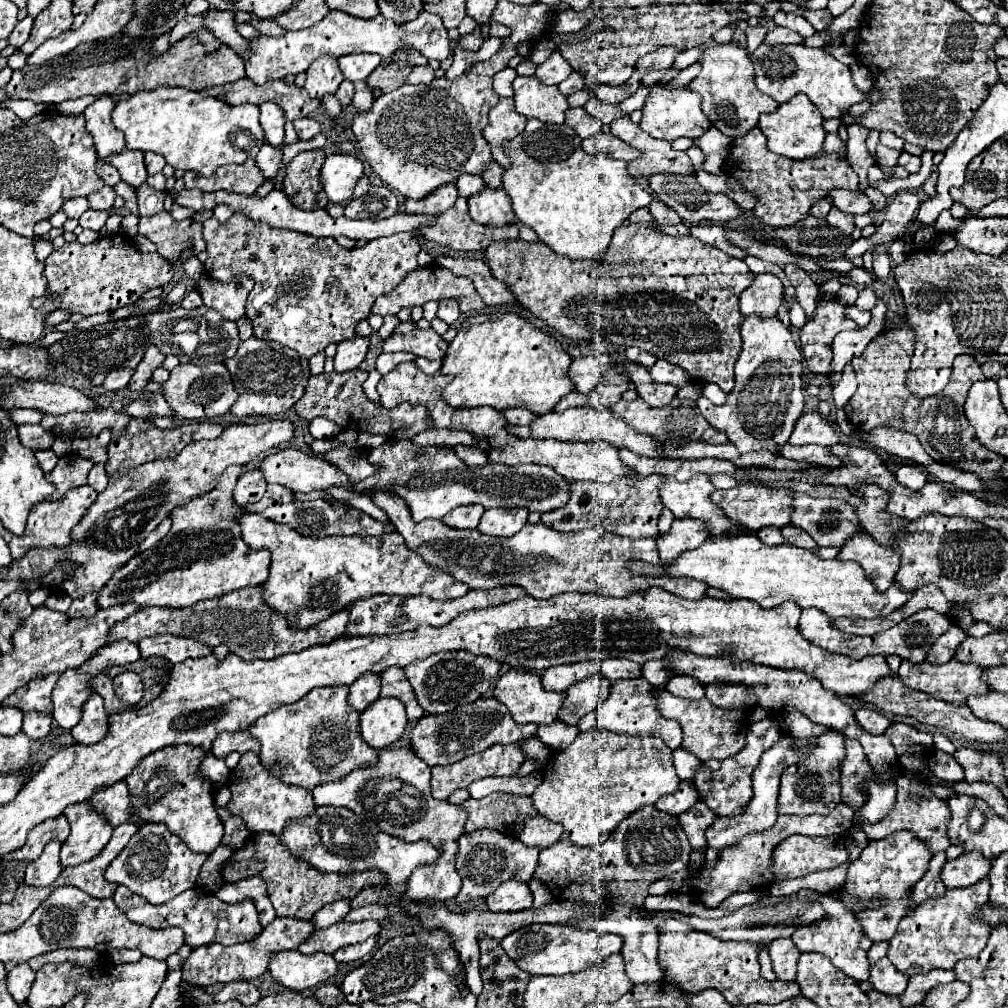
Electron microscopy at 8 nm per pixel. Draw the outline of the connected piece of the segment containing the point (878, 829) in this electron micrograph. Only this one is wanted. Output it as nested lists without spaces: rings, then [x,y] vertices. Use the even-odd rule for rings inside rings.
[[[899,776],[899,780],[897,780],[897,802],[895,802],[895,808],[879,824],[869,824],[863,830],[865,830],[865,834],[867,834],[869,840],[873,840],[873,838],[885,838],[885,836],[889,836],[889,834],[893,834],[897,830],[909,830],[909,832],[913,832],[919,840],[923,840],[929,846],[931,854],[937,854],[937,852],[945,852],[951,846],[951,842],[947,840],[947,832],[945,832],[945,828],[947,828],[947,816],[949,816],[949,812],[947,812],[945,800],[935,800],[935,796],[927,796],[927,786],[923,782],[911,780],[907,776]],[[911,790],[917,792],[913,798],[909,794]]]

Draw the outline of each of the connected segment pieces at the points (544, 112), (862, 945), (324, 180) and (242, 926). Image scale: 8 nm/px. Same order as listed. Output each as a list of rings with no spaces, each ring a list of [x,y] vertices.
[[[533,76],[515,78],[515,110],[527,118],[537,118],[545,124],[563,124],[567,98],[559,94],[557,86],[543,86]]]
[[[823,894],[821,906],[825,910],[825,918],[811,922],[807,926],[809,934],[793,934],[791,940],[795,942],[799,952],[819,952],[819,954],[827,956],[835,968],[843,970],[847,976],[855,978],[857,982],[867,980],[867,976],[869,976],[867,950],[871,948],[873,942],[867,940],[863,936],[863,932],[859,932],[859,924],[855,924],[855,918],[851,916],[851,912],[847,912],[847,908],[843,906],[843,902],[839,898],[835,898],[833,894]]]
[[[329,154],[319,176],[327,200],[341,204],[351,198],[353,184],[363,176],[363,162],[353,154]]]
[[[119,886],[113,900],[135,924],[143,924],[151,928],[169,928],[169,926],[181,928],[185,932],[185,944],[191,948],[199,948],[205,944],[235,944],[235,942],[251,940],[251,932],[261,932],[263,928],[257,920],[257,910],[255,910],[253,900],[227,904],[219,900],[215,894],[199,892],[197,888],[181,892],[167,904],[155,906],[143,896],[127,890],[125,886]]]

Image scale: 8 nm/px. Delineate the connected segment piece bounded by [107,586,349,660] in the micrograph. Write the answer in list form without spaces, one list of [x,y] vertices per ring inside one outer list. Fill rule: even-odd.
[[[241,588],[235,592],[229,592],[227,596],[205,600],[199,604],[193,604],[191,608],[143,608],[137,614],[125,618],[123,622],[113,624],[111,632],[107,634],[107,644],[113,644],[115,640],[127,638],[129,642],[139,642],[147,636],[157,634],[173,634],[183,638],[195,638],[211,648],[217,644],[227,644],[233,654],[241,656],[243,660],[257,660],[257,658],[275,658],[289,652],[301,652],[315,644],[327,644],[331,640],[337,640],[345,634],[347,622],[349,622],[349,610],[341,610],[335,616],[323,620],[323,624],[317,624],[315,628],[309,628],[307,632],[295,632],[293,628],[287,628],[287,620],[283,616],[275,616],[267,604],[263,604],[261,598],[263,588]]]

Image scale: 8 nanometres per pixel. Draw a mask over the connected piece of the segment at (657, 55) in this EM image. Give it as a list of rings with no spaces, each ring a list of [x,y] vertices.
[[[661,46],[655,52],[649,52],[643,58],[639,58],[637,68],[639,70],[667,70],[673,66],[673,60],[679,52],[681,50],[677,50],[673,46]]]

